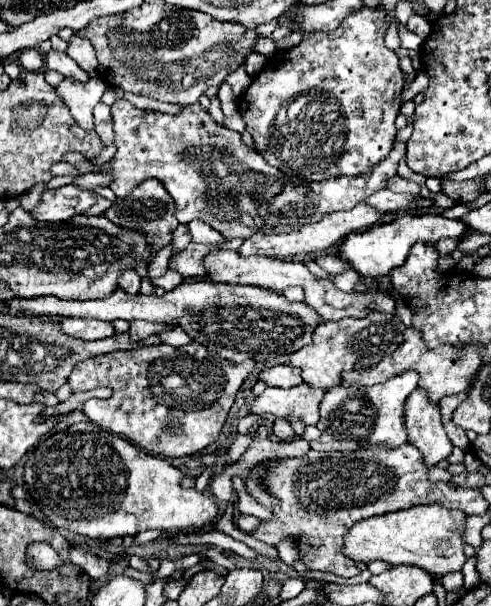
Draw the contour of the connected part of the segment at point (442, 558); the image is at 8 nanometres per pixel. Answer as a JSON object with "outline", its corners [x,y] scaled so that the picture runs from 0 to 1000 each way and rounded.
{"outline":[[[894,832],[845,835],[727,861],[703,884],[699,911],[723,927],[747,931],[756,924],[780,924],[796,934],[833,931],[833,934],[853,934],[886,950],[906,950],[914,944],[939,941],[939,934],[951,924],[943,911],[947,865],[951,865],[947,845],[910,842]]]}

